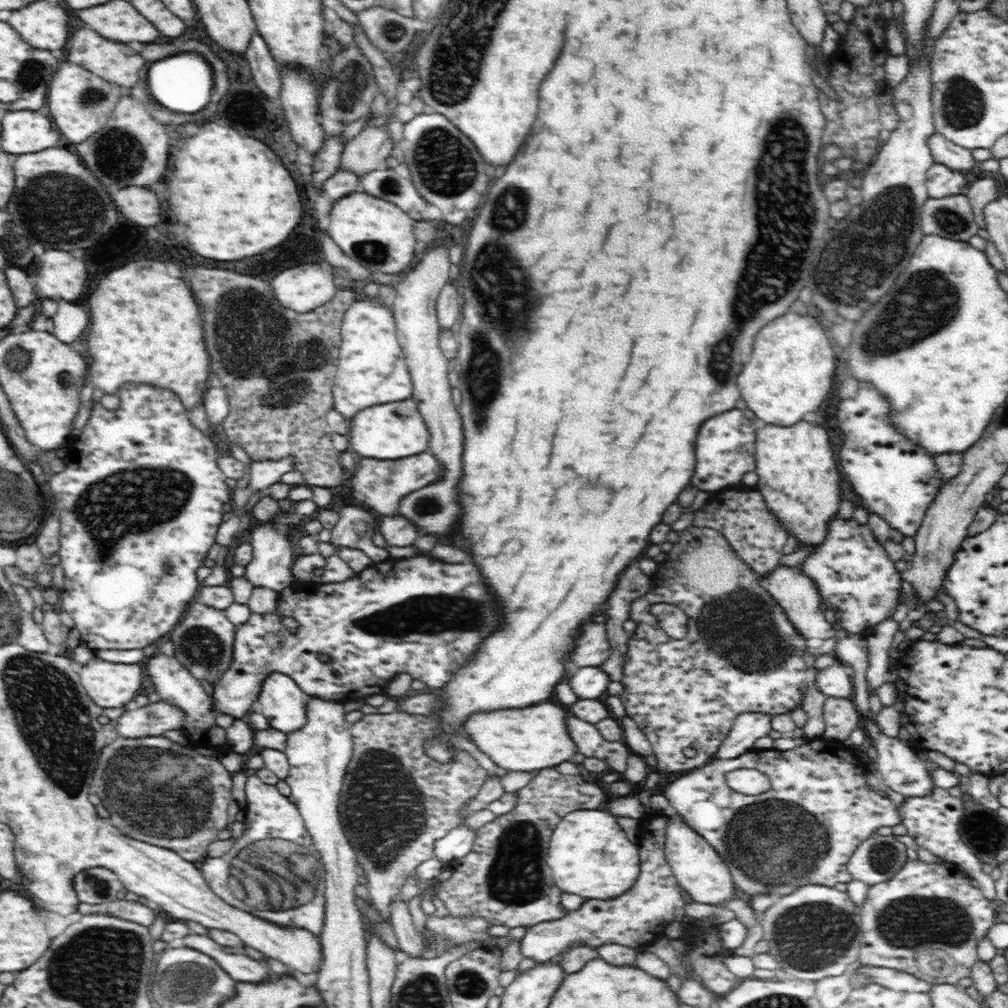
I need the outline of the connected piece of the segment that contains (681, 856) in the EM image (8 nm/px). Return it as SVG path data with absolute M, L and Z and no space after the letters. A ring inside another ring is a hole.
M676 818L666 822L666 834L664 842L666 863L669 865L677 883L690 894L691 899L700 904L720 905L736 897L736 888L726 863L708 841L696 831L688 830L684 822L678 824Z

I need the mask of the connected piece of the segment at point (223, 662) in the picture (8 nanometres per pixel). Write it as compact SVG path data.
M200 602L190 604L190 608L186 608L174 632L170 634L170 640L174 640L176 648L174 656L198 681L208 680L211 684L217 683L233 662L235 632L236 625L230 622L223 610L207 607Z

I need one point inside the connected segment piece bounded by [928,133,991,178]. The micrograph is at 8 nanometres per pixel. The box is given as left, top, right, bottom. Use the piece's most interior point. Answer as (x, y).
(944, 151)

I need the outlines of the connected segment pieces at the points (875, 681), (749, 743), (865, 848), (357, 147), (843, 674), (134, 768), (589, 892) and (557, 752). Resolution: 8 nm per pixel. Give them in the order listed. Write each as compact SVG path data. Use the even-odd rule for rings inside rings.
M892 615L878 622L876 628L866 636L868 648L868 668L866 682L868 688L875 690L886 682L888 667L888 650L894 642L894 634L898 632L898 623L894 621Z
M759 712L738 715L713 759L738 758L742 753L752 750L754 742L772 730L772 717L773 715Z
M892 832L872 835L853 852L847 864L848 872L870 886L890 880L908 861L907 847L899 839Z
M366 126L355 137L352 137L352 140L346 143L345 151L342 151L341 154L339 170L353 172L361 178L368 174L369 171L383 167L384 160L392 154L395 146L397 144L390 138L390 132L387 131L386 127Z
M838 660L833 665L818 670L815 685L824 696L852 699L852 676L852 668Z
M164 735L140 738L117 737L111 744L105 745L102 752L100 752L100 756L98 756L98 772L94 774L95 783L91 787L91 792L99 796L103 806L109 810L110 822L116 828L119 828L122 834L148 844L173 849L174 852L185 857L186 860L197 864L207 857L207 850L210 843L218 840L218 832L227 826L228 813L226 812L228 812L227 805L230 804L231 799L231 778L233 774L226 770L221 761L221 757L216 759L214 757L203 756L196 751L194 746L191 745L191 748L187 748L186 744L177 744Z
M586 809L569 812L553 830L547 849L552 880L562 892L586 899L616 899L633 887L640 874L638 848L628 840L616 818L608 812Z
M550 702L538 704L538 708L518 708L514 712L486 712L486 716L474 716L466 724L470 740L487 754L500 768L509 770L544 770L556 767L574 756L576 744L570 740L566 726L566 712Z

